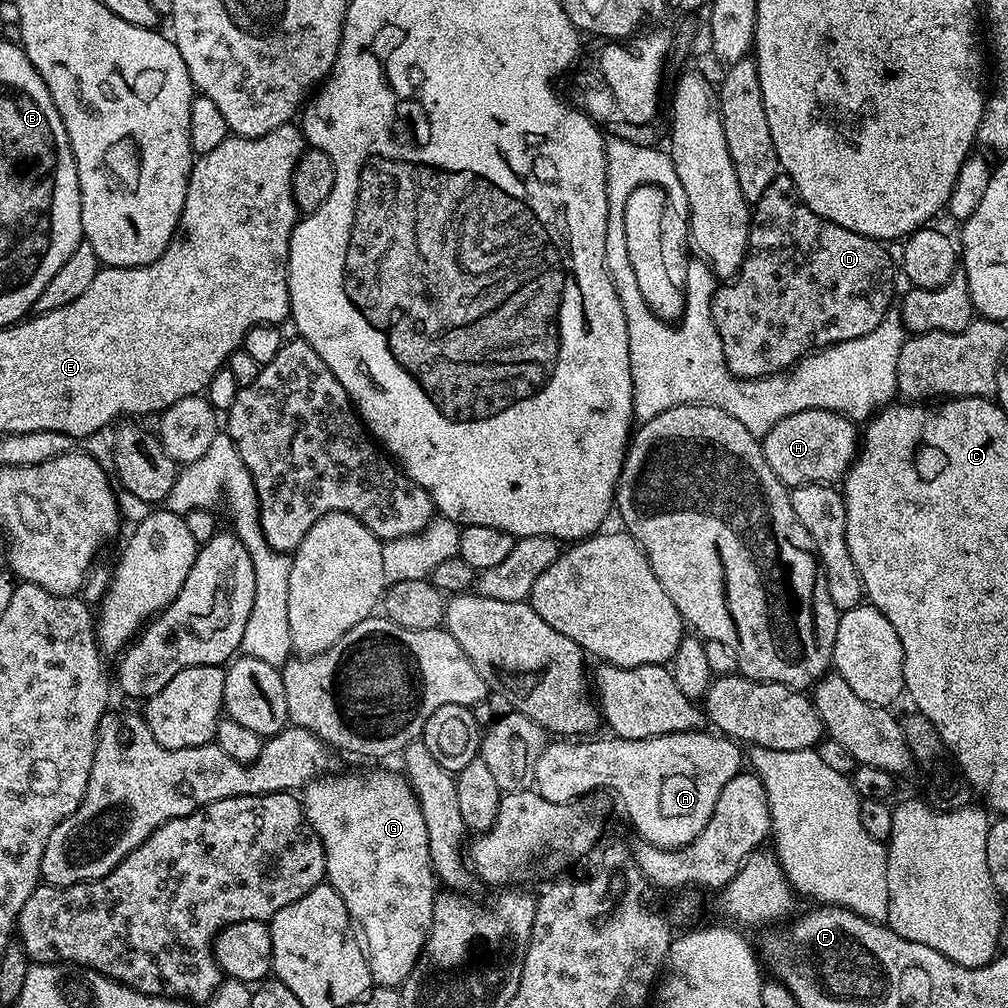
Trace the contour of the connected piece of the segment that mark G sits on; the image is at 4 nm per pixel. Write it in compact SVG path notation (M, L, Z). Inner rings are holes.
M376 768L373 772L344 772L341 776L324 774L304 785L302 803L306 818L324 847L327 883L346 902L348 917L368 959L373 985L399 989L424 949L432 925L438 877L432 871L426 822L422 822L418 798L408 785L408 777L396 772Z

